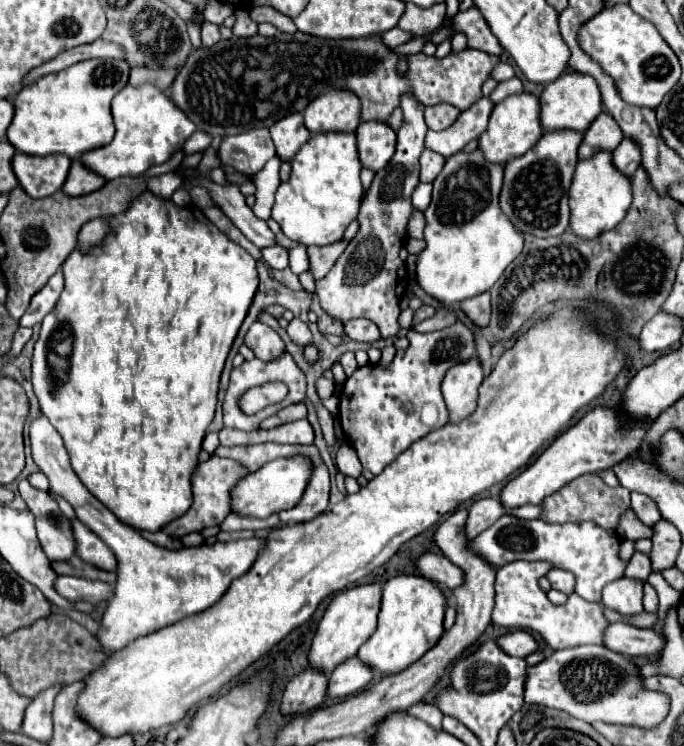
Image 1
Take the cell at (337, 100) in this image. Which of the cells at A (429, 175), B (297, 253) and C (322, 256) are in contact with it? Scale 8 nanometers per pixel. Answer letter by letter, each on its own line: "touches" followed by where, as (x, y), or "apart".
A: apart
B: apart
C: apart

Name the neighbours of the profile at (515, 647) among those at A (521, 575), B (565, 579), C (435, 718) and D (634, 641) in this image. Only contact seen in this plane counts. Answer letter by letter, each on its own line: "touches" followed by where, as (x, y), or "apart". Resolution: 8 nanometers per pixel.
A: touches (525, 630)
B: apart
C: apart
D: apart

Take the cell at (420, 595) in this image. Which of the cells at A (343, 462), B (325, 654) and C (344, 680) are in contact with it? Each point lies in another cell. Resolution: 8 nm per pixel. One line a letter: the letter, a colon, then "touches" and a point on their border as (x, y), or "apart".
A: apart
B: touches (376, 620)
C: touches (367, 664)

